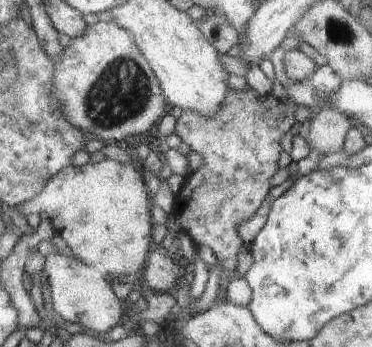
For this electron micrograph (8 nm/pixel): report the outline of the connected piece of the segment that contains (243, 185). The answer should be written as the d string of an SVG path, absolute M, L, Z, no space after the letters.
M252 88L243 90L231 90L225 97L223 109L215 117L201 117L195 111L183 111L176 119L175 134L189 145L191 151L199 153L205 160L205 164L197 171L186 177L177 195L174 196L171 215L179 223L181 231L188 233L197 247L207 246L213 250L216 258L223 266L220 278L220 289L225 290L226 283L231 277L237 277L233 272L237 264L237 254L245 244L237 233L237 225L251 219L263 200L267 198L271 189L271 177L280 169L278 161L281 147L281 137L287 132L293 132L298 126L295 120L295 107L299 107L288 96L280 99L269 93L261 97Z

